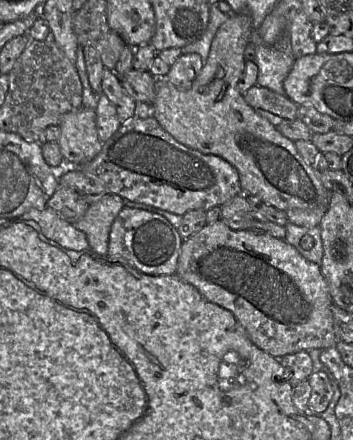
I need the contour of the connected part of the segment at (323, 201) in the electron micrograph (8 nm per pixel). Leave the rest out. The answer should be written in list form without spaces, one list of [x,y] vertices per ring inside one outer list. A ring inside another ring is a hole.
[[[231,10],[228,19],[218,28],[211,43],[210,52],[201,71],[188,89],[179,89],[166,78],[157,78],[155,99],[150,113],[162,128],[179,143],[203,154],[219,156],[233,166],[238,174],[241,194],[258,197],[281,211],[291,209],[329,208],[331,191],[320,180],[319,170],[307,164],[298,153],[292,140],[283,136],[266,118],[249,106],[237,85],[244,71],[244,51],[252,35],[252,18]]]

